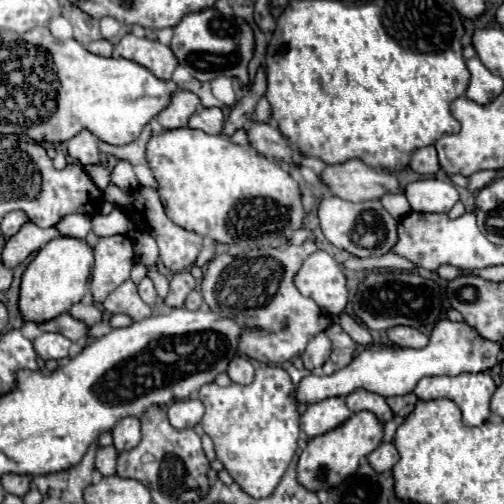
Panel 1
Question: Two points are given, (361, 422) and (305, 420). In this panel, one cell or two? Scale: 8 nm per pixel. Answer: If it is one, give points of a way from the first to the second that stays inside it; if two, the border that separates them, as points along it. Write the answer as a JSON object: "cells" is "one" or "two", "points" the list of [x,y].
{"cells":"two","points":[[308,439],[324,435],[324,433],[340,427],[353,414]]}

